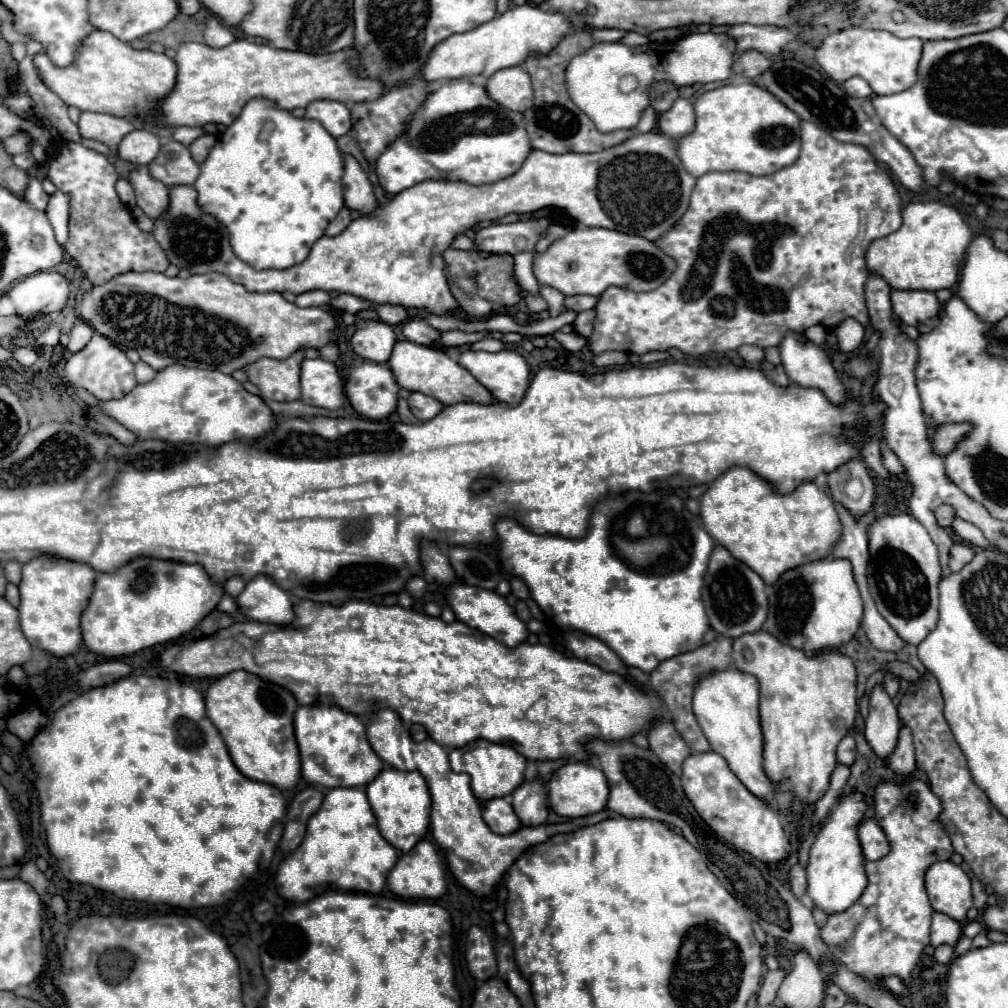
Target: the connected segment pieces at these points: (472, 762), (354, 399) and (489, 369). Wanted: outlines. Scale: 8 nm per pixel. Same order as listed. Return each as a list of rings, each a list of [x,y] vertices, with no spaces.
[[[476,739],[476,741],[468,743],[466,747],[450,749],[450,763],[452,763],[454,771],[468,773],[472,777],[474,795],[482,801],[488,801],[494,797],[508,797],[524,781],[524,771],[526,771],[528,759],[524,755],[520,755],[516,749],[512,749],[510,745]]]
[[[364,361],[346,369],[346,397],[352,409],[370,421],[388,419],[396,411],[398,389],[386,365]]]
[[[466,349],[464,353],[460,353],[458,363],[464,365],[494,395],[494,399],[498,399],[500,403],[506,403],[510,407],[518,405],[524,399],[526,389],[530,385],[530,369],[528,369],[528,363],[516,351],[488,353],[488,351],[472,351],[472,349]]]

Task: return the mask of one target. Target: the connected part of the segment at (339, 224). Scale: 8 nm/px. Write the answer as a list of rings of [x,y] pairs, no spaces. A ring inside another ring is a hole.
[[[344,207],[344,209],[338,213],[338,217],[326,227],[326,235],[328,235],[328,237],[340,235],[340,231],[344,231],[344,227],[348,227],[348,223],[350,223],[350,209]]]

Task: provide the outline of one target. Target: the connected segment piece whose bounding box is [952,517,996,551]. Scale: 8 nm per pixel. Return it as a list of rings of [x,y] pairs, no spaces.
[[[954,517],[952,529],[954,529],[956,535],[960,535],[966,543],[970,543],[970,545],[974,545],[974,547],[980,547],[980,549],[992,549],[992,551],[996,551],[996,547],[994,547],[992,543],[988,543],[988,539],[984,539],[982,531],[980,531],[976,525],[972,525],[972,523],[968,523],[968,521],[960,519],[960,517]]]

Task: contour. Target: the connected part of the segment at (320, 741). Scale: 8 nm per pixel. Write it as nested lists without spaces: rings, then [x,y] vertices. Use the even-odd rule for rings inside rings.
[[[310,705],[300,707],[294,715],[294,733],[302,759],[302,777],[322,787],[364,787],[384,767],[382,759],[372,751],[366,739],[366,725],[360,717],[338,707]]]

